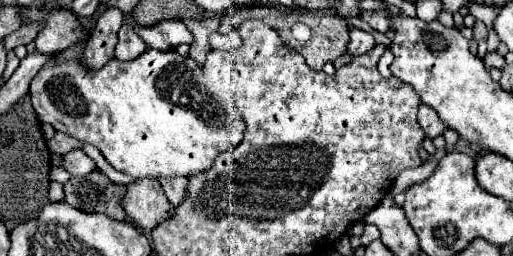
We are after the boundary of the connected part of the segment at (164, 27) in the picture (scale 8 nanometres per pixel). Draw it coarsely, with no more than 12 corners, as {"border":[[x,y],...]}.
{"border":[[181,20],[133,24],[149,48],[175,50],[189,44]]}

